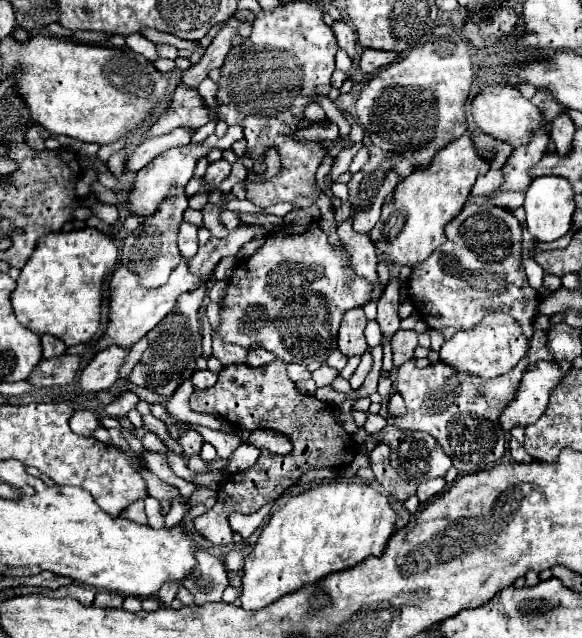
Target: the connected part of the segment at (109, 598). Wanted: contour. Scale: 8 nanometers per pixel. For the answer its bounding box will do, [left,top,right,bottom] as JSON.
[94,592,124,608]

